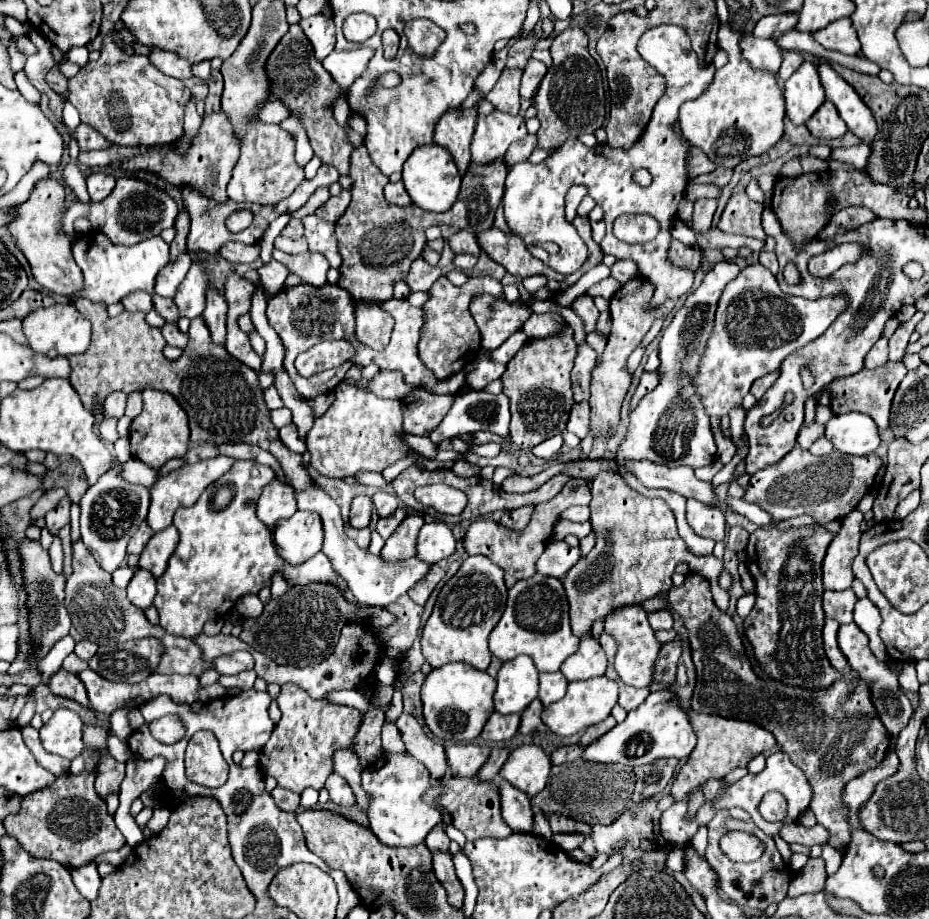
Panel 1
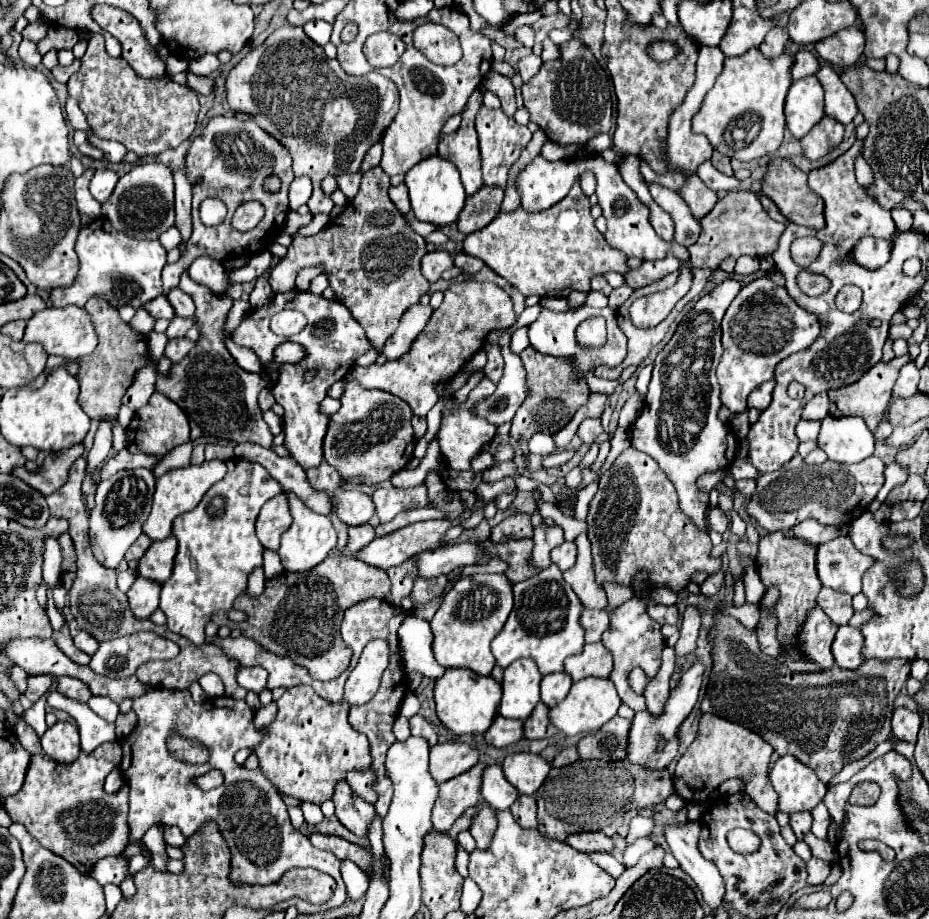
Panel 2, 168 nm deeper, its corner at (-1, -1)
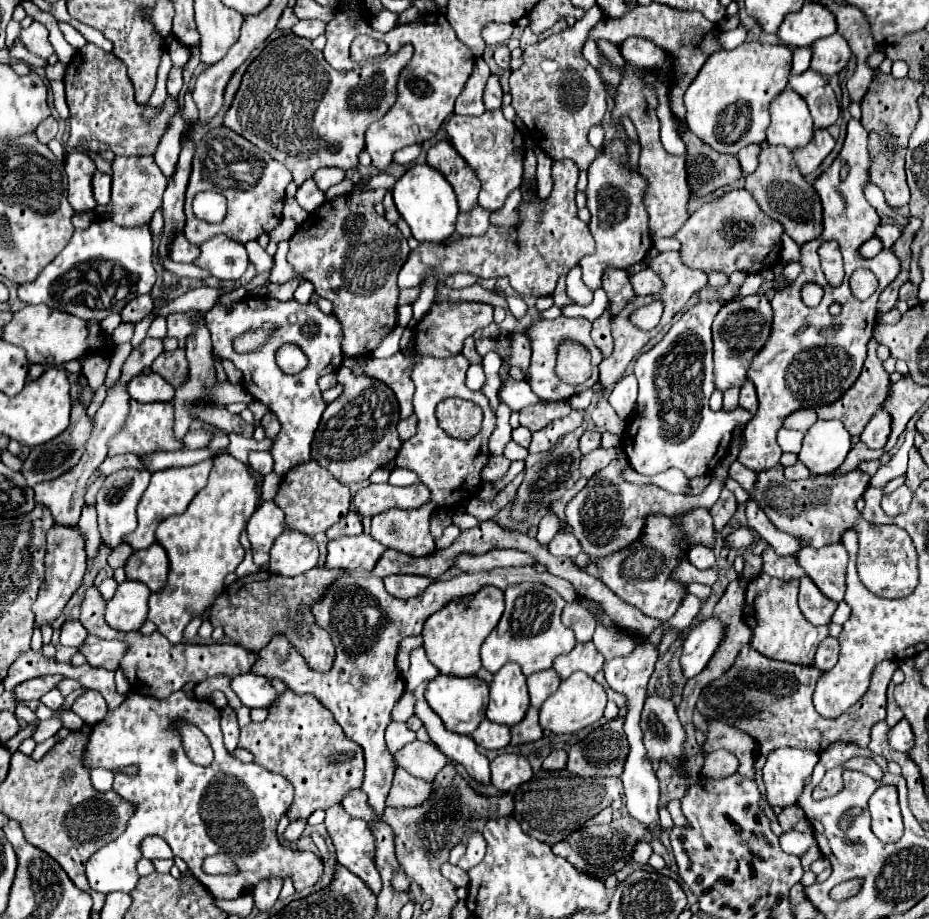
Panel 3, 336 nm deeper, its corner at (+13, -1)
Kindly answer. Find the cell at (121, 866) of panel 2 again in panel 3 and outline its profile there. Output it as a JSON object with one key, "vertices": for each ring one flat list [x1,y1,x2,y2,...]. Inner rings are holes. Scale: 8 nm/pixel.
{"vertices":[[174,692,166,700,158,700,154,696,142,696,142,694,130,694,120,708,106,714,102,722,98,722,90,734,90,742,86,746,86,767,106,768,114,772,114,792,120,794,126,802,134,804,134,816,130,818,130,824,126,826,126,832,118,836,118,840,106,844,94,856,90,856,86,864,86,878,90,882,90,888,94,892,110,894,110,892,130,892,136,882,136,862,140,860,138,844,148,834,162,836,168,846,172,848,174,856,180,856,190,872,198,876,198,880,220,900,234,900,244,896,244,892,256,888,256,884,264,878,292,878,296,892,310,892,322,878,322,860,314,852,296,852,290,846,282,846,280,838,276,836,276,824,280,816,290,808,292,804,292,784,278,776,268,772,266,768,260,768,258,764,242,764,232,754,226,752,222,744,222,730,220,730,220,710,208,702,208,700,196,700,186,698,186,694],[174,720,188,720,196,724,210,740,210,746,214,750,214,762,210,766,194,766,182,748,180,735,172,730],[136,766,136,774,128,776,124,768],[214,854,226,854,234,864,238,866,236,874,216,874,210,876,202,870,202,862,208,856]]}

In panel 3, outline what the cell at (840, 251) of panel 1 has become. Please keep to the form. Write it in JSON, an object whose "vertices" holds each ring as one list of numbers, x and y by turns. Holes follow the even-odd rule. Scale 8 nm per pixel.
{"vertices":[[872,236,870,240,866,240,860,248,858,248,858,254,862,258,874,258,878,252,882,250,882,240,878,236]]}

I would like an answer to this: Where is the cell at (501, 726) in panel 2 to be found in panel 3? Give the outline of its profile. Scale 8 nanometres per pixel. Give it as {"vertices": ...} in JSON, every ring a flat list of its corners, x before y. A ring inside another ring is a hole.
{"vertices":[[484,718,480,722,480,726,470,736,484,750,498,750,498,748,508,746,508,742,510,742,510,728,504,726,504,724,496,724,496,722,490,722,488,718]]}

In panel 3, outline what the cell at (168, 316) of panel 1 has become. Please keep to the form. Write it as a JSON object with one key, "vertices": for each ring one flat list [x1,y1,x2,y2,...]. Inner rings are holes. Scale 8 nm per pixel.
{"vertices":[[146,294,146,296,138,296,138,298,130,300,130,304,126,304,126,308,120,312,120,316,122,316,122,322,136,324,150,310,152,310,152,298,150,298,150,294]]}

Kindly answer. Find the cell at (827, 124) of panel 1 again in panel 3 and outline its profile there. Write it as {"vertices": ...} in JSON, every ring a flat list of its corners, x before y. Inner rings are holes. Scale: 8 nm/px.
{"vertices":[[818,128,814,132,814,140,810,140,806,148,798,148,798,152,792,152,792,156,794,162,798,162,800,172,810,174,820,166,820,162,830,154,832,148,834,148,834,138,828,134,828,130]]}

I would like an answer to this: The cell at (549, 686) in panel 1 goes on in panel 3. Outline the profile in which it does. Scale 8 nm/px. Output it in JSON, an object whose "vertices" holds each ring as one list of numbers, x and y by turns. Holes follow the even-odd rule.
{"vertices":[[554,668,550,670,542,670,534,676,528,676,528,692,530,692,530,704,540,708,544,704,544,700,556,692,560,684,560,676]]}

